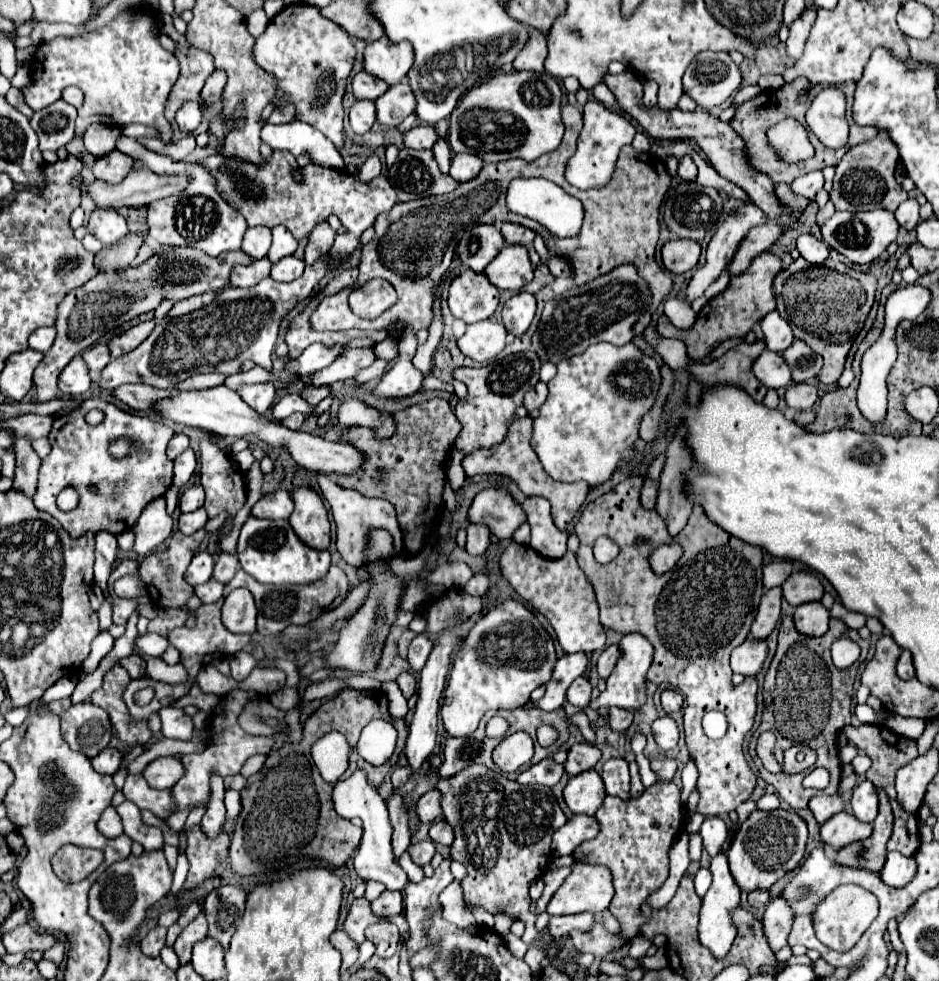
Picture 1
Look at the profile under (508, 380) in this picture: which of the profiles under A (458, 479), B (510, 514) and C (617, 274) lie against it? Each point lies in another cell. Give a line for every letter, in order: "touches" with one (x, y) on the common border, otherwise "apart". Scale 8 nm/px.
A: touches (460, 450)
B: apart
C: touches (536, 354)

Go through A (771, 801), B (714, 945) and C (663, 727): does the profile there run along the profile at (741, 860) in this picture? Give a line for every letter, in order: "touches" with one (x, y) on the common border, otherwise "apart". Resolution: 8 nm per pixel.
A: touches (768, 810)
B: touches (730, 870)
C: apart

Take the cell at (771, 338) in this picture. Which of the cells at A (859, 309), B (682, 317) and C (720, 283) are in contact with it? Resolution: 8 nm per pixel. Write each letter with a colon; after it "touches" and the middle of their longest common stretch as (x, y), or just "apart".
A: touches (786, 322)
B: apart
C: apart

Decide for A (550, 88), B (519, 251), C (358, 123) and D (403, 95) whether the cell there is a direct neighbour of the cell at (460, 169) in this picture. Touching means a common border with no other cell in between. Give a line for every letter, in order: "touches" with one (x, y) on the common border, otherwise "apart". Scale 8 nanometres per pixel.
A: touches (472, 154)
B: apart
C: apart
D: apart

